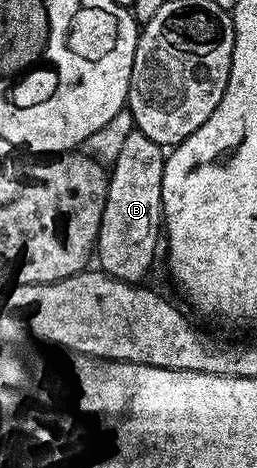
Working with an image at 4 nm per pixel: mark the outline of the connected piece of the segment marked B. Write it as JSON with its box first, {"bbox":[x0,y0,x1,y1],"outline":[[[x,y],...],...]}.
{"bbox":[96,128,165,284],"outline":[[[135,128],[128,140],[124,140],[120,156],[116,156],[116,160],[109,167],[108,196],[96,243],[96,262],[104,273],[138,284],[149,272],[164,230],[162,189],[165,163],[163,147],[158,146],[156,140],[148,140],[144,132]]]}

